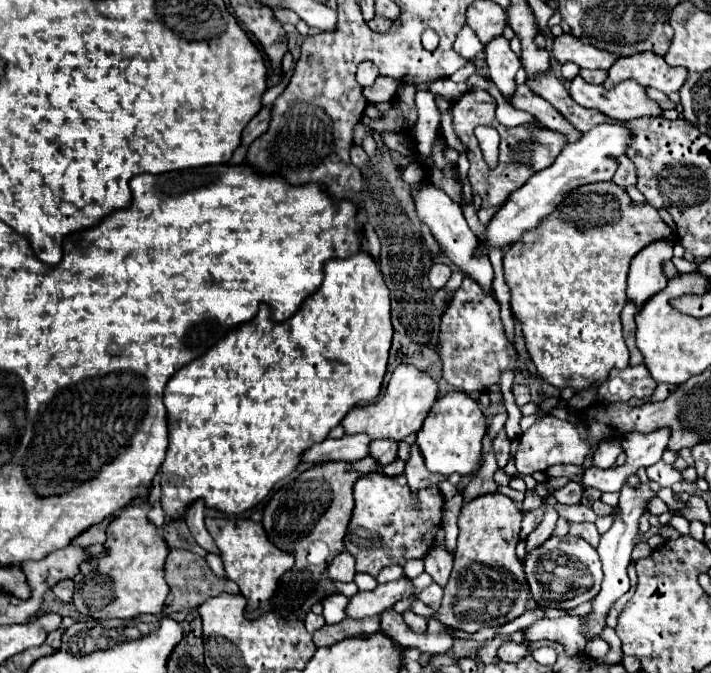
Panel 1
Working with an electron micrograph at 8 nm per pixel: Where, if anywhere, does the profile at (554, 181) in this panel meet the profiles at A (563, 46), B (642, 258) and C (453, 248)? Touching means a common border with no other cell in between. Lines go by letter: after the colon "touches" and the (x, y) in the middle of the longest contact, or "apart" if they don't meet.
A: apart
B: apart
C: touches (478, 250)

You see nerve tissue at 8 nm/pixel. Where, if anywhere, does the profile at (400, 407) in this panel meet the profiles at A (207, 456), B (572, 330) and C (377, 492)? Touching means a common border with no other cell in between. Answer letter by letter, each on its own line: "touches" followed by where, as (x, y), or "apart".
A: touches (365, 403)
B: apart
C: apart

